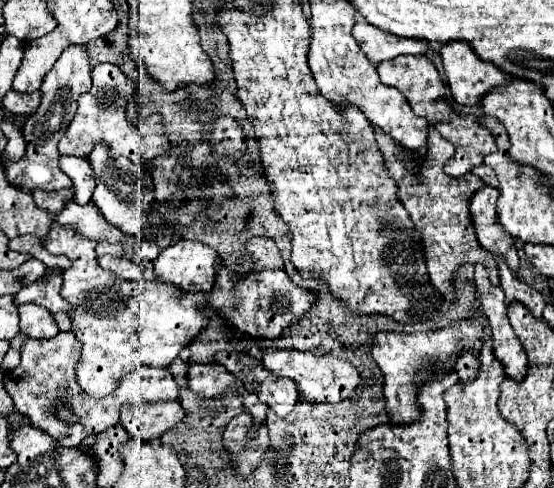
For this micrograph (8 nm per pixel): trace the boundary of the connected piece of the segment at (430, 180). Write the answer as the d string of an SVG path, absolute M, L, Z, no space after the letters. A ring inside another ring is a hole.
M429 126L429 138L427 138L427 152L425 156L419 156L415 152L409 152L401 148L389 134L381 132L381 128L373 128L375 140L379 144L379 150L385 158L385 168L389 176L397 182L397 198L409 212L413 224L417 226L417 232L421 232L421 244L423 244L423 256L427 264L427 272L431 278L431 284L449 300L455 298L453 294L453 272L465 264L465 262L481 262L489 270L491 284L499 286L499 272L497 272L497 262L491 252L485 252L481 244L477 244L477 236L473 232L471 216L469 216L469 198L473 196L475 190L483 186L483 180L477 178L475 174L467 174L465 178L469 180L469 186L461 186L457 178L445 176L443 165L455 152L453 144L449 144L441 134ZM417 168L417 174L413 172Z

